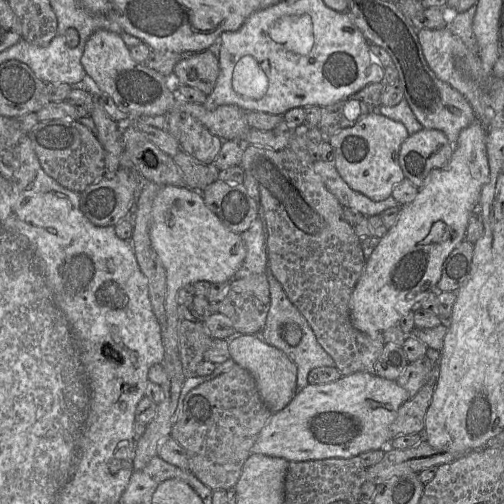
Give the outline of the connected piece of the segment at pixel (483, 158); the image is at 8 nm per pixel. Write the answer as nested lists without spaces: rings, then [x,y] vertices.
[[[479,121],[464,128],[459,136],[449,162],[433,169],[426,177],[417,197],[409,204],[402,205],[394,225],[380,238],[366,261],[365,269],[358,280],[349,301],[350,319],[353,326],[367,334],[381,334],[398,324],[399,320],[418,307],[418,302],[429,292],[435,291],[441,277],[445,259],[462,241],[474,208],[480,205],[480,194],[489,177],[489,162],[486,133]]]

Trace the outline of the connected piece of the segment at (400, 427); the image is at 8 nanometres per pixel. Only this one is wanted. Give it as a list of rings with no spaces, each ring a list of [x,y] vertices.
[[[426,383],[412,398],[398,409],[391,425],[392,439],[400,435],[417,434],[424,429],[425,416],[436,385]]]

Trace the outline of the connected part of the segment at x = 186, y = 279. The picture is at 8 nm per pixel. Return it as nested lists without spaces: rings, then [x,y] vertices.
[[[166,185],[156,195],[151,216],[151,243],[166,271],[166,318],[161,326],[164,352],[177,351],[178,291],[198,281],[229,282],[246,257],[240,234],[228,229],[205,204],[202,193],[187,187]]]

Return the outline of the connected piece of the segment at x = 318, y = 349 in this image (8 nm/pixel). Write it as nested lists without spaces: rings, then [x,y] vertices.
[[[310,325],[302,331],[302,338],[300,343],[293,348],[286,349],[286,351],[270,342],[267,344],[283,351],[291,361],[297,366],[297,390],[300,391],[308,383],[308,375],[310,371],[317,367],[327,366],[334,367],[333,358],[321,347]]]

